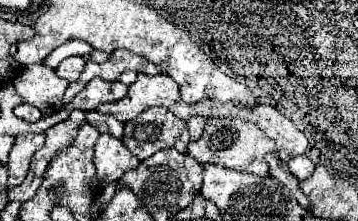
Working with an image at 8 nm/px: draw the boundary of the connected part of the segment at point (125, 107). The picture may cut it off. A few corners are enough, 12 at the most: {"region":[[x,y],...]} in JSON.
{"region":[[137,75],[129,93],[99,105],[127,123],[153,105],[175,117],[225,115],[227,103],[181,101],[169,75]]}

